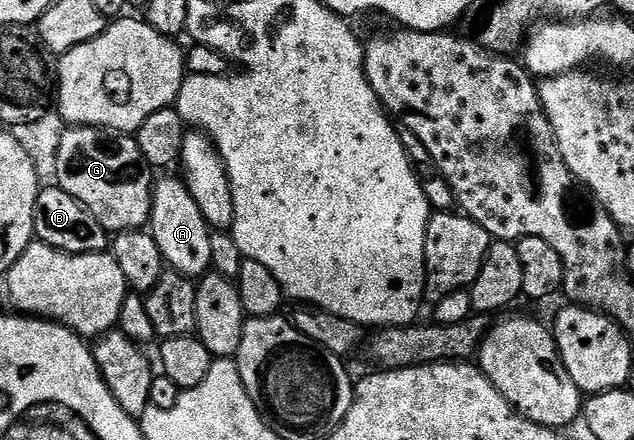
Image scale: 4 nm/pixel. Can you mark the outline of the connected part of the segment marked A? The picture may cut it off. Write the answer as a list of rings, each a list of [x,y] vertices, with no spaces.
[[[161,176],[156,179],[155,185],[153,187],[153,207],[149,213],[149,222],[151,223],[151,233],[155,244],[159,244],[159,252],[163,252],[165,257],[166,267],[172,268],[176,273],[183,274],[187,278],[192,278],[194,280],[200,279],[202,276],[210,273],[211,267],[213,265],[211,258],[211,227],[209,221],[203,216],[203,212],[199,212],[199,204],[195,204],[195,196],[191,196],[191,192],[185,187],[184,181],[180,177],[177,178],[165,178],[169,176]]]

